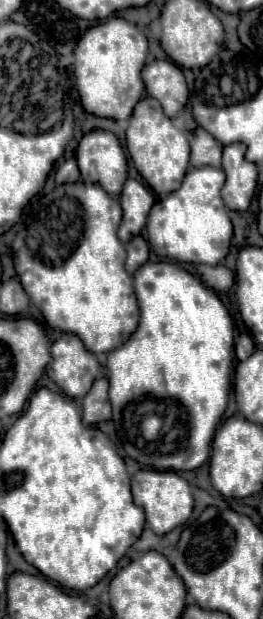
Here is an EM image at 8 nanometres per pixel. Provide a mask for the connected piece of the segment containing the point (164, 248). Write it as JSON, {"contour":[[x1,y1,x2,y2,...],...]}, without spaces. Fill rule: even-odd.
{"contour":[[190,168,180,190,168,194,166,198,154,204,148,218,148,242,156,254,178,260,178,262,194,262,194,264,220,264,232,240,232,222,228,216,228,208,222,202,220,190,226,182,226,174,222,168]]}

